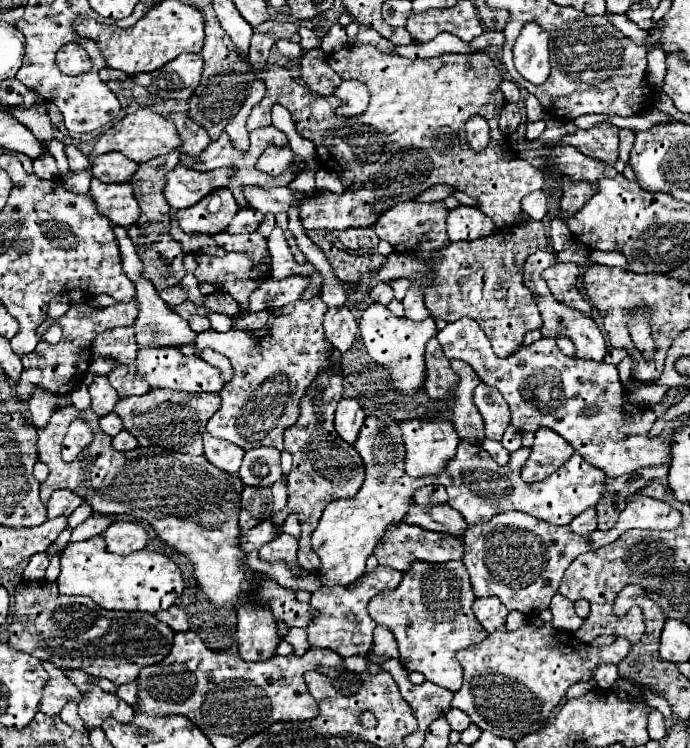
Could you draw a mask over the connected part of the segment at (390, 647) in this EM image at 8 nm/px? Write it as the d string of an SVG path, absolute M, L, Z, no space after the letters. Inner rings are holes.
M378 625L374 631L374 653L382 659L382 657L398 657L398 643L394 639L394 635Z

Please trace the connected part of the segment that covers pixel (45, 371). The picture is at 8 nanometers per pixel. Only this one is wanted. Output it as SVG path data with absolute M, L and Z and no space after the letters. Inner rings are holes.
M130 301L130 303L114 303L114 305L104 307L104 309L94 309L94 307L86 305L86 303L74 303L56 321L62 327L62 339L56 345L50 345L50 343L46 343L42 339L44 331L50 327L50 323L54 323L54 321L44 321L38 327L40 341L38 341L36 349L22 357L24 371L22 371L22 377L20 377L20 383L18 383L18 397L20 399L28 399L30 391L32 391L32 385L44 387L46 391L56 393L56 395L66 395L72 389L76 389L76 385L84 379L84 373L88 371L90 359L92 359L90 345L94 341L94 335L98 335L98 333L102 333L102 331L106 331L110 327L132 325L136 315L138 315L138 307L136 307L134 301Z

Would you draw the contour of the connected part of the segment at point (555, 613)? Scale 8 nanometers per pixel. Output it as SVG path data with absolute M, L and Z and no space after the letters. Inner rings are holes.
M556 593L552 597L550 611L552 611L552 625L558 631L572 631L574 633L582 625L582 619L574 613L574 603L560 593Z

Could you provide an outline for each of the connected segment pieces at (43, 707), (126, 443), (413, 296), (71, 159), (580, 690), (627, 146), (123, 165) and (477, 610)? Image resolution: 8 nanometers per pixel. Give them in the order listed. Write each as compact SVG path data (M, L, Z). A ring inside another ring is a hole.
M44 663L44 669L48 671L50 679L44 685L44 695L40 701L40 711L46 715L60 715L62 707L72 701L80 703L80 693L70 691L70 679L64 675L62 669L54 667L52 663Z
M122 429L122 431L112 439L112 445L114 445L118 451L130 451L130 449L134 449L134 447L138 445L138 441L136 441L126 429Z
M412 283L402 305L404 305L406 317L412 321L424 321L426 317L430 317L430 313L424 307L424 301L422 301L422 291L418 291L418 283Z
M66 145L66 157L68 157L68 163L70 163L70 169L72 171L84 171L84 169L88 169L90 167L90 163L88 163L88 157L86 155L82 155L76 147L72 147L72 145Z
M594 679L584 681L584 683L578 683L578 685L572 685L572 687L566 691L566 701L576 699L576 697L582 697L582 695L590 693L594 687L596 687L596 681L594 681Z
M620 129L620 147L618 147L618 153L620 153L620 159L624 163L628 163L628 155L630 155L632 143L634 143L634 131Z
M110 151L110 153L98 155L94 159L92 175L102 179L102 181L124 183L124 181L130 181L130 177L136 171L136 167L138 165L134 161L130 161L126 155L118 153L118 151Z
M482 597L476 599L472 605L472 611L476 615L476 619L482 623L482 627L490 633L490 631L504 631L506 625L506 615L508 609L504 607L504 603L498 597Z

